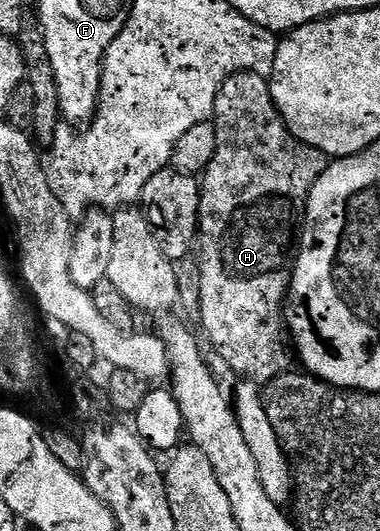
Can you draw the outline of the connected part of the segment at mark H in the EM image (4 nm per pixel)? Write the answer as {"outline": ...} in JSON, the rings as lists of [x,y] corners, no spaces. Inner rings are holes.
{"outline":[[[238,71],[220,89],[216,95],[216,105],[212,122],[216,129],[216,157],[206,166],[200,179],[202,200],[200,201],[200,213],[198,214],[198,229],[200,232],[200,247],[202,243],[202,264],[198,267],[198,311],[202,314],[202,327],[210,338],[212,346],[218,350],[218,355],[235,371],[251,383],[265,385],[274,380],[278,375],[283,375],[291,370],[290,355],[292,359],[292,347],[288,342],[288,328],[284,318],[284,304],[290,294],[290,280],[294,278],[294,264],[296,262],[296,248],[300,243],[300,232],[306,218],[306,206],[310,200],[312,189],[316,181],[328,166],[327,156],[317,151],[312,145],[301,143],[290,131],[290,127],[282,119],[278,106],[274,104],[274,98],[270,92],[270,79],[265,75],[257,75],[254,71]]]}

